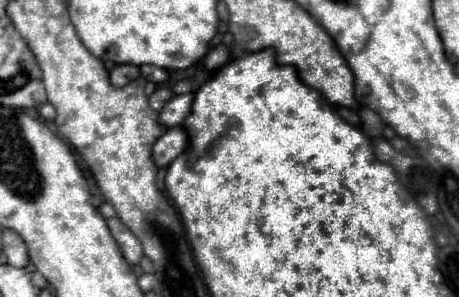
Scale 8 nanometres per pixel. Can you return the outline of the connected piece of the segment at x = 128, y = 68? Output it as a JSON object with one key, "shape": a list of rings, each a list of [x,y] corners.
{"shape":[[[117,65],[111,71],[111,83],[117,87],[123,87],[123,85],[131,83],[133,79],[137,79],[139,75],[141,75],[141,71],[137,65]]]}

